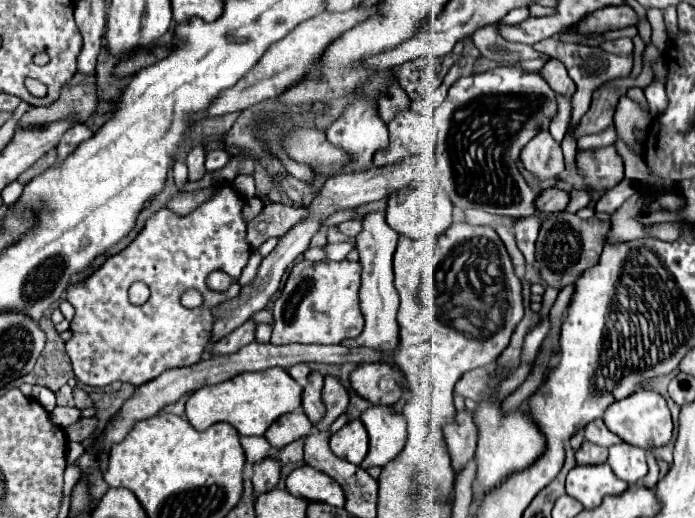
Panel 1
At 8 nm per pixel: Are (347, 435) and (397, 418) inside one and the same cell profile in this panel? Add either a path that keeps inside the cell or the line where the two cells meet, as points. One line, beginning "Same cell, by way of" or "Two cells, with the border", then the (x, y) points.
Two cells, with the border (360, 419), (365, 424), (366, 430), (369, 434), (369, 450), (366, 458), (364, 458), (364, 461), (362, 462), (362, 465)

